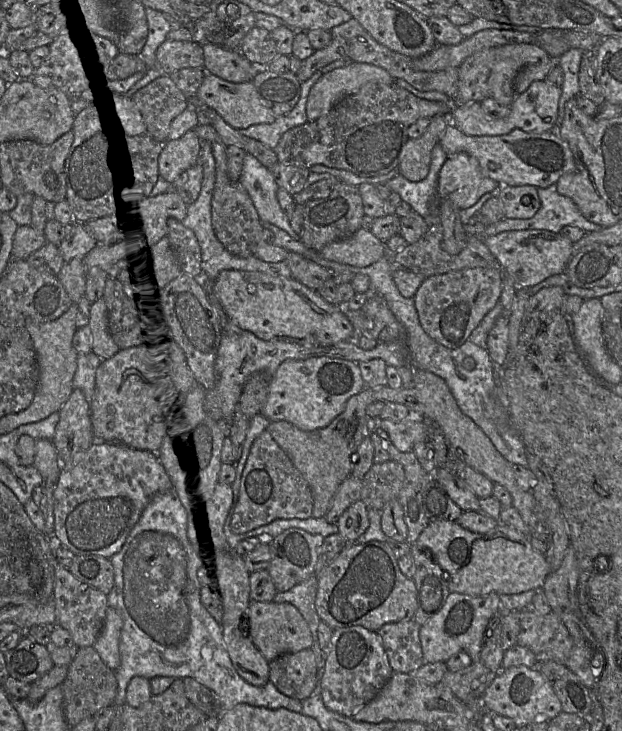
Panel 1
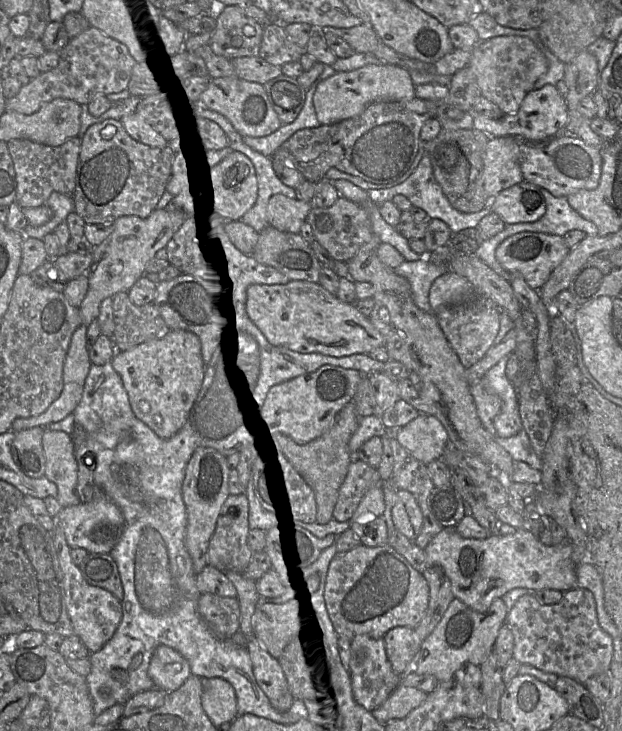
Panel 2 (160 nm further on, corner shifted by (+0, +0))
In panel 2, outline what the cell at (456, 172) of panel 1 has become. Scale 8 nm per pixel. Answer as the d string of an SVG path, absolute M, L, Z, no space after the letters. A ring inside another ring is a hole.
M500 136L491 138L484 150L483 185L487 197L522 182L520 138Z

